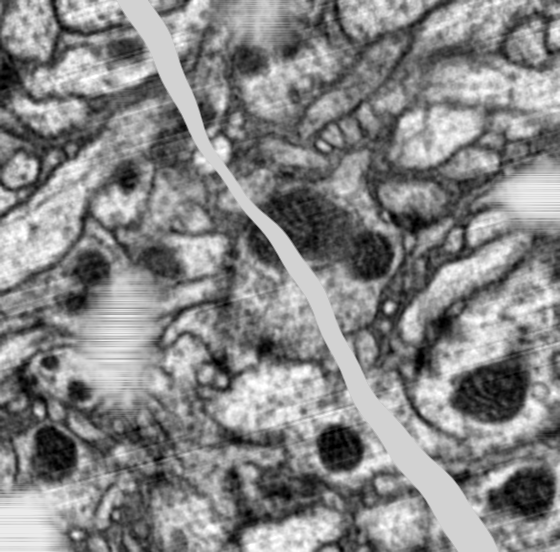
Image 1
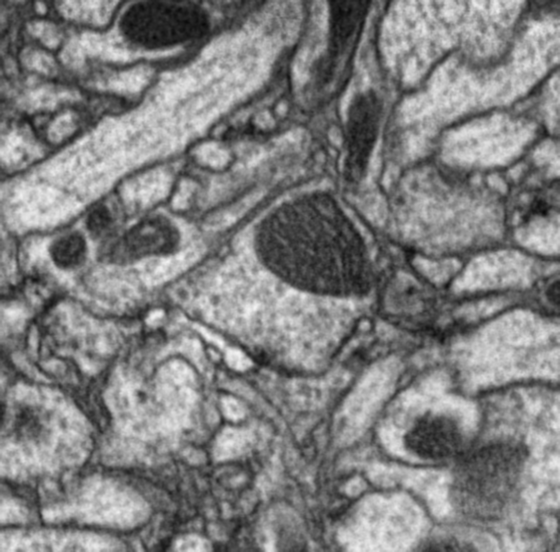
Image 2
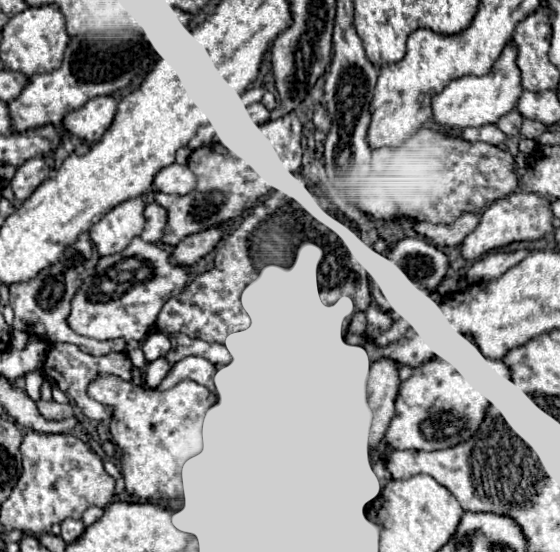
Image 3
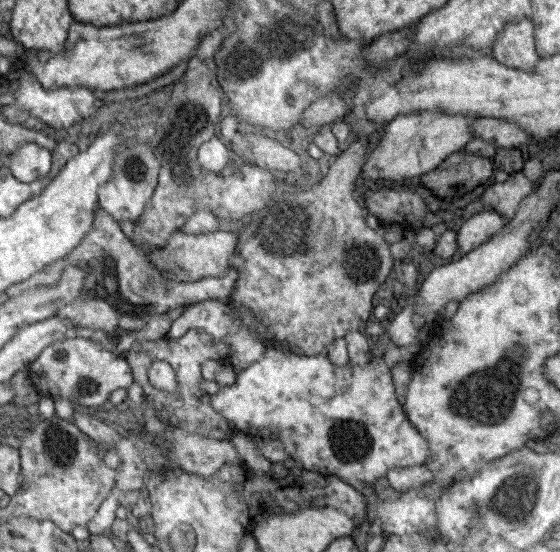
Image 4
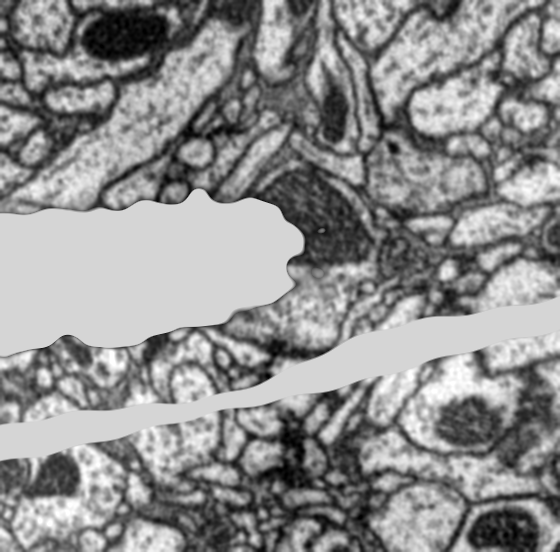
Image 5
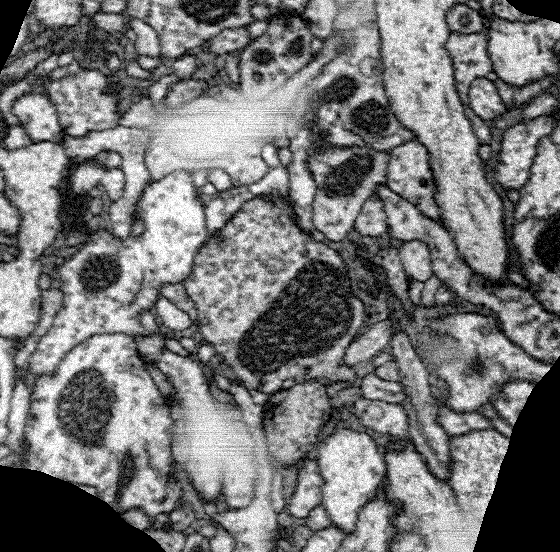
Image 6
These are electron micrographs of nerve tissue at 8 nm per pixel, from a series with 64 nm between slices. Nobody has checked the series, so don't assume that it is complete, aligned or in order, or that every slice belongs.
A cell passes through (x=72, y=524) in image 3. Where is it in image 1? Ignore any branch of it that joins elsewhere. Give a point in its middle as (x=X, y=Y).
(x=97, y=543)

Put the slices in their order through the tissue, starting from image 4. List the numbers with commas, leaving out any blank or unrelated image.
4, 1, 6, 5, 2, 3

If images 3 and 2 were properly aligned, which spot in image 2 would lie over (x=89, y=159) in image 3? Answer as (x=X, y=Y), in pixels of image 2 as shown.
(x=127, y=120)

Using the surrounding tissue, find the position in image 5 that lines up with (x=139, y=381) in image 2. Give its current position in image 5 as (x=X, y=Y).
(x=156, y=393)

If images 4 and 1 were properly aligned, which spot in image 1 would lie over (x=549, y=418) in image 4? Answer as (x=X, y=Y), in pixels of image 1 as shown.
(x=559, y=412)

